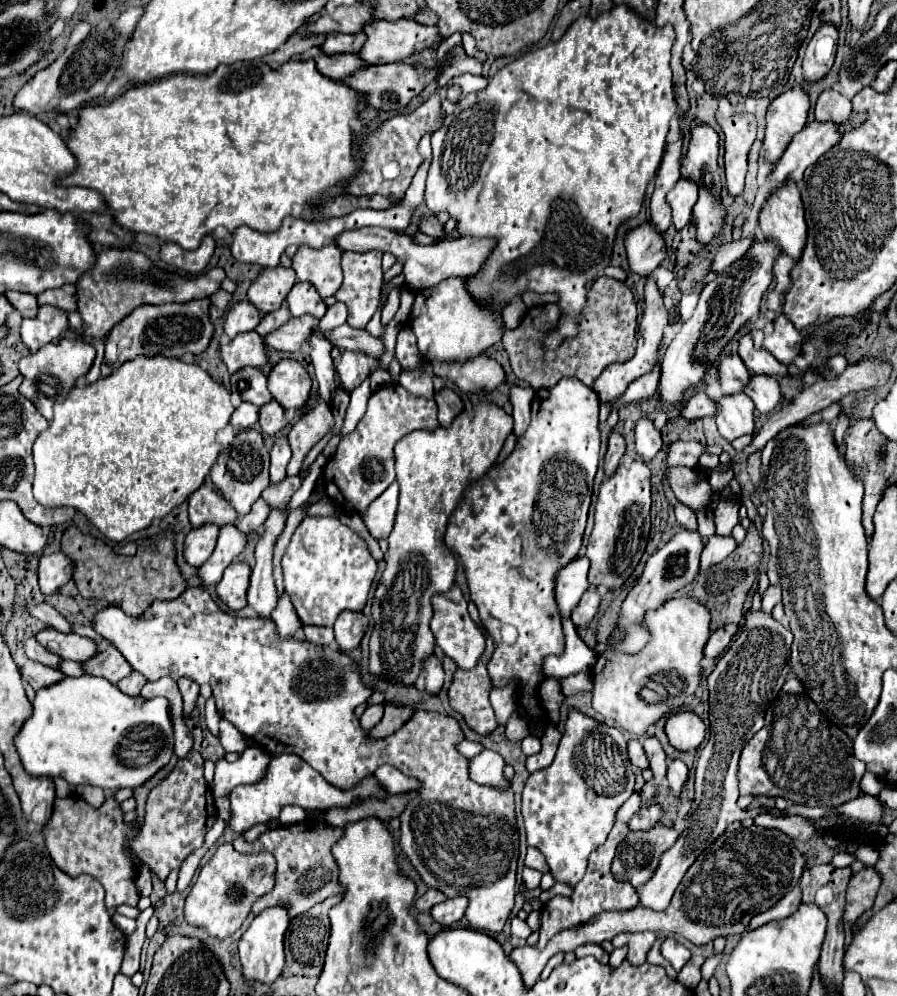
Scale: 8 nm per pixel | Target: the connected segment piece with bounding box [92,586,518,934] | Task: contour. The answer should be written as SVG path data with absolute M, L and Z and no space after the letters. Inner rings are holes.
M192 586L192 588L184 590L184 592L180 594L180 598L170 600L170 602L166 602L166 604L180 604L180 618L184 618L184 614L186 614L186 618L192 620L192 626L188 628L188 630L192 632L192 648L190 648L190 650L188 650L188 648L134 650L134 628L136 628L136 630L144 630L144 632L150 634L150 628L148 628L148 626L150 626L150 612L146 612L146 614L142 614L142 616L126 616L120 608L108 606L108 608L104 608L104 610L100 610L100 612L94 614L94 618L92 618L92 628L94 628L104 640L108 640L110 644L114 644L114 646L120 650L120 654L126 658L126 662L128 662L134 670L138 670L144 678L148 678L148 680L158 680L158 678L162 678L162 674L166 674L166 676L170 676L170 678L174 678L174 680L178 680L178 678L182 678L182 676L190 676L190 678L192 678L194 682L198 682L198 684L210 684L210 686L212 686L212 692L214 692L214 698L216 698L216 708L218 708L218 712L220 712L222 718L226 718L228 722L232 722L246 738L250 738L254 744L258 744L260 748L264 748L270 756L272 756L272 754L274 754L274 756L280 756L280 754L284 754L284 752L300 756L300 758L302 758L304 762L308 762L316 772L320 772L322 778L324 778L326 782L330 782L332 786L338 786L338 788L352 788L352 786L356 786L364 776L370 776L376 768L380 768L380 764L392 764L392 766L398 768L402 774L414 776L416 780L420 780L422 786L418 788L418 796L414 796L412 800L408 800L404 812L400 814L400 850L406 854L406 858L408 858L408 860L412 862L412 866L420 872L422 880L424 880L428 886L432 886L432 888L444 892L446 896L460 896L460 894L462 894L462 896L466 896L466 898L470 900L470 906L466 908L466 920L468 920L468 924L470 924L474 930L494 932L494 934L502 932L504 922L508 920L508 914L510 914L508 910L514 908L514 894L516 894L514 886L516 886L516 862L518 862L518 830L516 830L516 812L514 812L514 790L512 790L512 788L496 788L496 786L480 786L480 784L476 784L476 782L472 782L472 780L468 778L468 758L464 758L464 756L456 750L456 744L464 738L464 734L462 734L460 724L458 724L454 718L444 716L444 714L438 714L438 712L420 710L420 712L416 712L416 716L414 716L408 724L404 724L404 726L402 726L398 732L394 732L392 736L374 740L374 738L368 736L368 732L360 726L360 720L354 716L354 708L356 708L358 704L366 702L368 696L374 692L374 688L368 688L368 686L362 682L362 676L360 676L360 672L358 672L358 664L356 664L350 656L346 656L344 652L340 652L340 650L336 650L336 648L332 648L332 646L318 646L318 644L312 644L312 642L308 642L308 640L294 640L294 638L284 638L284 640L282 640L282 638L278 636L276 624L274 624L272 620L264 620L264 618L262 618L262 620L260 620L260 618L240 618L240 616L226 614L226 612L222 612L222 610L218 608L218 604L210 598L210 594L208 594L208 590L206 590L204 586Z

